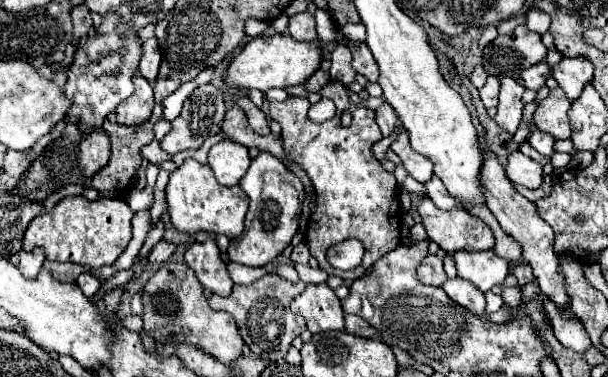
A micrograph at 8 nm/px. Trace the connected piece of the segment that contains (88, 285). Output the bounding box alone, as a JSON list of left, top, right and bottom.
[76,273,100,297]

